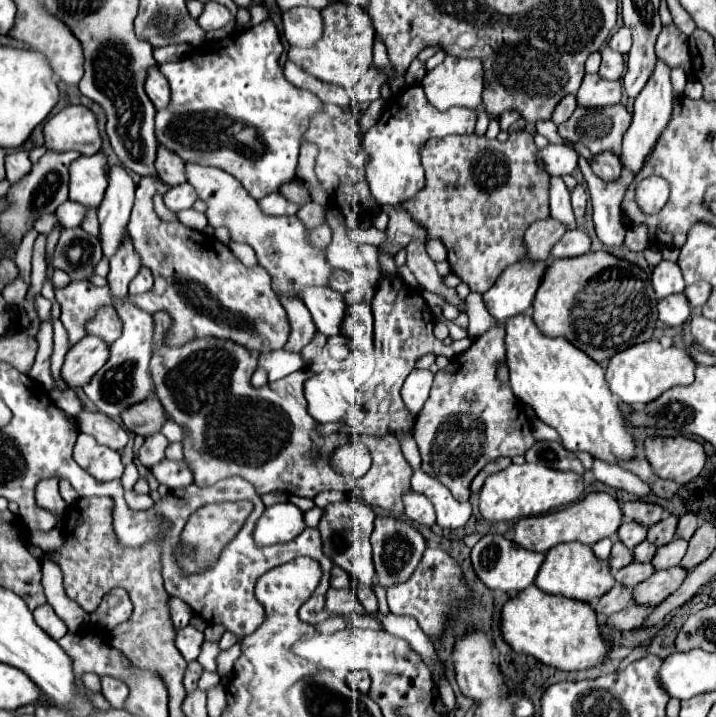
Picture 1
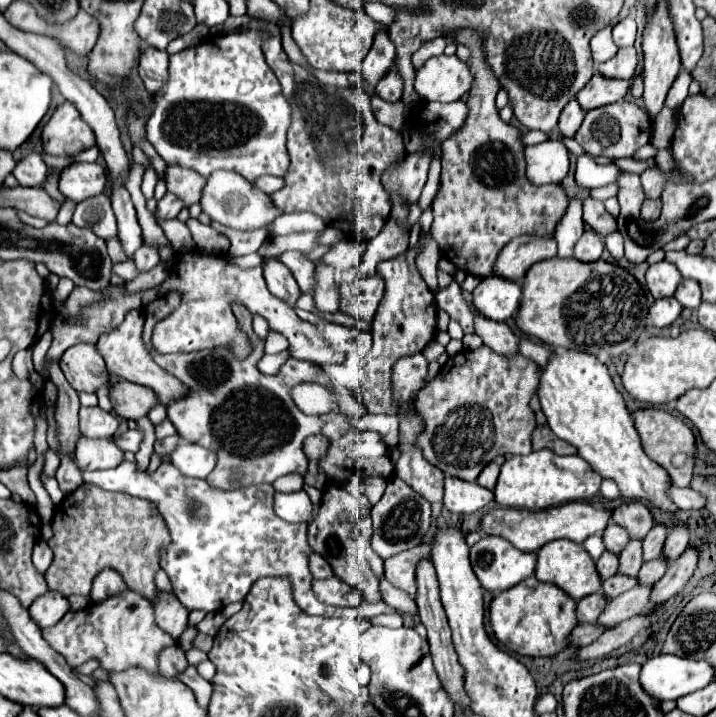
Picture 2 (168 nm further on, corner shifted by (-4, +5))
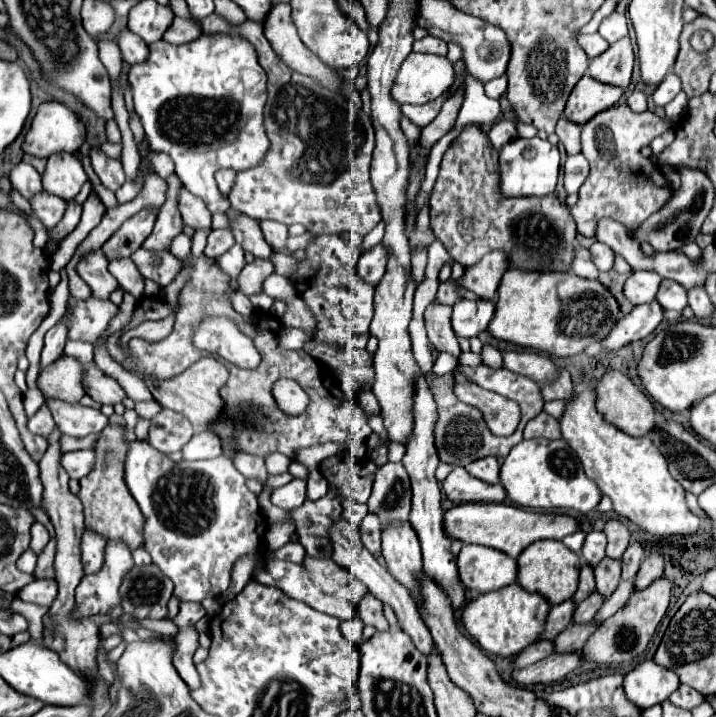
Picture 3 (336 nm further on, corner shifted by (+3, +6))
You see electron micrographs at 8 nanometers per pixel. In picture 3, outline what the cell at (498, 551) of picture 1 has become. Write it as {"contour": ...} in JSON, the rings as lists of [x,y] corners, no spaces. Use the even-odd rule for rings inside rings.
{"contour":[[[463,545],[457,555],[461,583],[477,593],[517,583],[517,561],[507,553],[483,545]]]}

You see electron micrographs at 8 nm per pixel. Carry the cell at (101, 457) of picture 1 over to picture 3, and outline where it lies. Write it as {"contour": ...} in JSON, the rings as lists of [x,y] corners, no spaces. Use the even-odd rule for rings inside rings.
{"contour":[[[83,449],[83,451],[69,451],[61,457],[61,465],[65,465],[65,471],[73,479],[83,479],[93,471],[95,465],[95,451]]]}

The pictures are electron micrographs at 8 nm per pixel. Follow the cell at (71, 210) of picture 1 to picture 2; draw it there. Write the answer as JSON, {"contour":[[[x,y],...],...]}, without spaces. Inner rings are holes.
{"contour":[[[104,194],[86,198],[78,204],[72,222],[80,228],[92,230],[96,236],[108,240],[108,238],[118,238],[116,232],[116,218],[110,206],[110,198]]]}

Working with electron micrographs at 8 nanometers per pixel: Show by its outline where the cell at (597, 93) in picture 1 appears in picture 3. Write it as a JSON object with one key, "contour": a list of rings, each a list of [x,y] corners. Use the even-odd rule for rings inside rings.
{"contour":[[[583,75],[569,95],[565,117],[573,123],[583,125],[599,111],[605,111],[619,103],[621,95],[623,89],[617,89],[615,85],[601,85],[599,81],[593,81],[589,75]]]}

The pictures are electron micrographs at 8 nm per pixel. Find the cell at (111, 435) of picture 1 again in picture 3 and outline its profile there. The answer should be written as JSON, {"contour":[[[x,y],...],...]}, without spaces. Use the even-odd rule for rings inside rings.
{"contour":[[[47,399],[45,405],[49,407],[57,427],[71,437],[87,437],[89,433],[99,433],[109,423],[109,419],[99,409],[83,407],[79,403],[69,405],[65,401]]]}

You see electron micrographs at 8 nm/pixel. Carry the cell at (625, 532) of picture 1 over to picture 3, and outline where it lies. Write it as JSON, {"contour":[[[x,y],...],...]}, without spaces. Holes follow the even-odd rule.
{"contour":[[[591,531],[583,545],[583,559],[589,565],[597,565],[605,557],[605,533],[603,531]]]}

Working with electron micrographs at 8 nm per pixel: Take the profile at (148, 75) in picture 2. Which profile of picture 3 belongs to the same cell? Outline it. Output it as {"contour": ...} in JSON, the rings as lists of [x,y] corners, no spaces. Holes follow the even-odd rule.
{"contour":[[[131,31],[121,33],[119,49],[121,49],[123,61],[127,61],[129,65],[137,65],[137,63],[145,61],[145,57],[149,57],[149,47],[141,41],[141,37],[137,37]]]}

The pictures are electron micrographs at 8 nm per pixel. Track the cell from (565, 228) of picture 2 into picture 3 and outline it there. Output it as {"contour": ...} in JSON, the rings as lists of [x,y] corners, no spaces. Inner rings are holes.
{"contour":[[[577,245],[577,253],[573,257],[573,269],[571,271],[579,277],[589,277],[589,279],[595,279],[599,275],[599,269],[589,259],[589,251],[583,249],[581,245]]]}

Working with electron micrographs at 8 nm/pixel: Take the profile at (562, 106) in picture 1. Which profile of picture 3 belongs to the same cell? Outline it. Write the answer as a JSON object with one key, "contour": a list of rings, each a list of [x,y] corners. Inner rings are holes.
{"contour":[[[561,117],[561,119],[557,121],[555,133],[557,133],[557,137],[561,139],[561,143],[565,145],[565,151],[567,151],[569,155],[575,155],[575,153],[581,151],[581,145],[579,145],[581,127],[579,127],[579,125],[573,125],[571,121],[565,121],[565,117]]]}

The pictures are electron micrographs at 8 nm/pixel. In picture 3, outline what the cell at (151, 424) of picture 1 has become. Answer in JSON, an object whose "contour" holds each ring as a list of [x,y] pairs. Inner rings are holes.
{"contour":[[[89,365],[83,377],[83,387],[85,393],[89,395],[91,391],[91,399],[97,403],[107,403],[107,405],[115,405],[115,403],[123,403],[123,399],[127,397],[125,389],[117,383],[117,379],[105,375],[103,371],[99,371],[97,367]]]}

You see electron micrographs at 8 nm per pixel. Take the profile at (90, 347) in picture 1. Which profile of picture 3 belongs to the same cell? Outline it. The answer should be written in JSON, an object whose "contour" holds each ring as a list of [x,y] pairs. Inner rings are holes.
{"contour":[[[61,355],[57,361],[53,361],[47,369],[39,373],[37,385],[45,397],[77,403],[85,395],[83,375],[85,365],[81,365],[81,361],[69,355]]]}

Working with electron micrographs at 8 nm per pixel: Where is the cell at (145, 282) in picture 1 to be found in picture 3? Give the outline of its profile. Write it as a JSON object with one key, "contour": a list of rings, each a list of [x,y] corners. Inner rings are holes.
{"contour":[[[171,175],[167,179],[167,185],[169,185],[167,201],[163,203],[163,207],[159,211],[153,233],[141,245],[143,249],[149,249],[149,251],[169,251],[173,237],[181,233],[183,221],[181,221],[181,215],[179,215],[179,209],[177,209],[177,193],[179,193],[181,181],[177,179],[177,175]]]}

